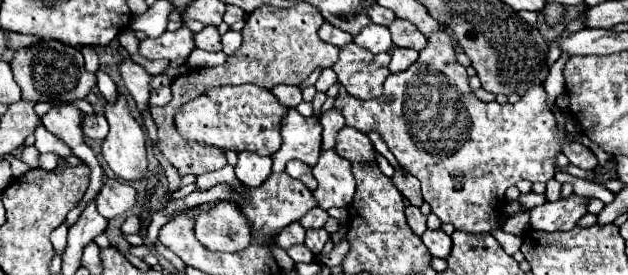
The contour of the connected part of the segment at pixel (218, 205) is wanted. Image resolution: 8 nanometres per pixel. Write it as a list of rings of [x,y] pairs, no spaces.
[[[217,200],[209,212],[195,216],[195,238],[213,252],[241,252],[251,244],[251,224],[237,204]]]

